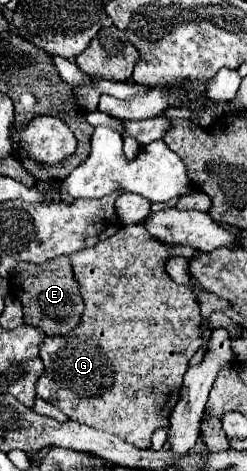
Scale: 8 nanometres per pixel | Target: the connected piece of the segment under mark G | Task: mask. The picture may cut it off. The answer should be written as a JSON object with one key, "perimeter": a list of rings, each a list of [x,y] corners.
{"perimeter":[[[142,223],[126,225],[102,243],[68,255],[84,299],[84,311],[74,331],[58,337],[46,335],[42,339],[40,359],[44,363],[44,373],[36,381],[38,397],[60,407],[72,421],[110,431],[138,449],[148,449],[152,433],[168,425],[170,413],[178,401],[184,377],[184,353],[190,353],[190,341],[202,337],[204,323],[212,329],[230,323],[224,313],[212,313],[208,319],[202,317],[194,293],[174,283],[166,273],[166,261],[170,257],[192,259],[194,255],[198,255],[198,251],[192,247],[178,245],[170,249],[158,243],[148,235]]]}

